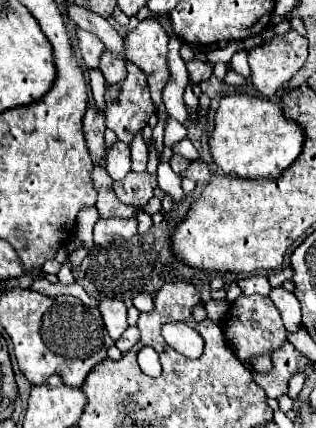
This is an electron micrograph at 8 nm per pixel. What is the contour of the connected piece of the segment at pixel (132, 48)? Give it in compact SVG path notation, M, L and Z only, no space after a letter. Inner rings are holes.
M143 19L137 23L137 27L133 31L127 33L125 37L125 51L123 51L123 59L125 61L131 61L135 63L137 67L143 69L143 73L147 75L147 83L149 83L149 91L151 91L151 99L157 107L157 117L159 117L159 123L155 125L153 129L153 139L157 143L157 153L161 156L163 153L163 127L165 127L165 119L167 119L167 111L165 111L165 105L161 101L161 91L169 79L169 69L167 69L167 33L163 31L163 27L159 25L159 21L155 19Z

